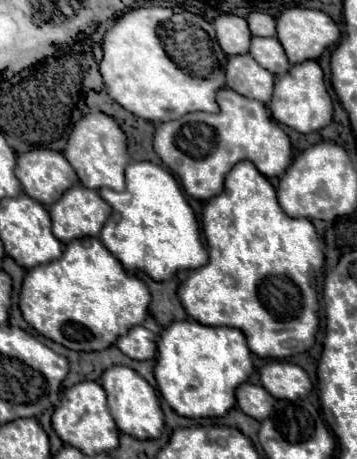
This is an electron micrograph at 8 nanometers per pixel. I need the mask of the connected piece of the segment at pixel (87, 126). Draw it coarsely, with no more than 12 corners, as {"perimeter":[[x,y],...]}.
{"perimeter":[[101,112],[81,118],[65,158],[91,190],[123,192],[125,134]]}

